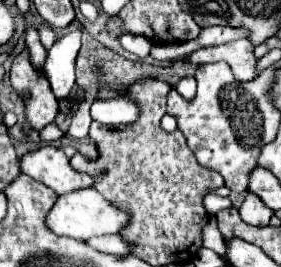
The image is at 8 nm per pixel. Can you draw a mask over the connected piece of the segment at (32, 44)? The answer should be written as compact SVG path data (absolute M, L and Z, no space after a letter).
M27 26L27 50L29 50L29 62L35 70L43 70L43 64L45 64L45 58L47 58L47 52L39 40L39 34L35 28L29 28Z

